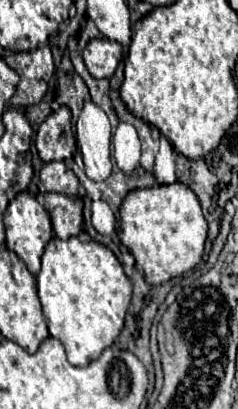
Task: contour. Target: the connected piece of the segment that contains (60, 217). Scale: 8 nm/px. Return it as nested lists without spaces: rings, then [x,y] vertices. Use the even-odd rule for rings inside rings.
[[[46,194],[44,208],[52,218],[54,234],[62,240],[70,236],[78,236],[82,230],[82,198],[66,196],[66,194]]]

